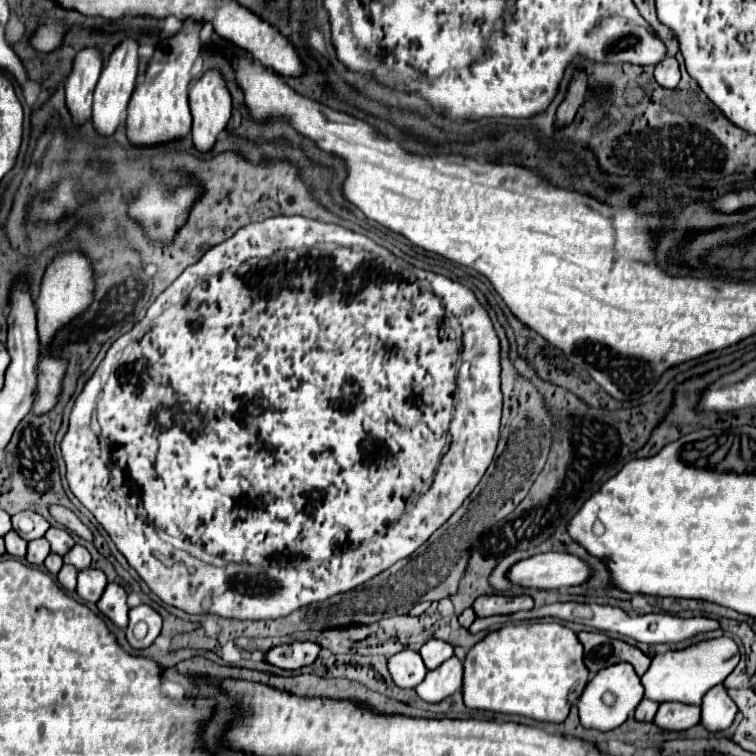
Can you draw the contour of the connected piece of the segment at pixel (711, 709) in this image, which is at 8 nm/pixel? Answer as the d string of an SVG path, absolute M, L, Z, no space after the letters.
M715 685L705 693L701 703L701 725L709 733L719 733L729 729L735 715L737 715L737 705L727 695L727 689L723 685Z

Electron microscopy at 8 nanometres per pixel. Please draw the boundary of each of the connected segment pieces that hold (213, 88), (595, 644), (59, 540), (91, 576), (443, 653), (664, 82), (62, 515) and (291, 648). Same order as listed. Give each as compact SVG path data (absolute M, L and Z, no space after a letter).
M219 69L205 71L189 89L193 115L193 141L199 151L209 151L231 117L231 93Z
M581 631L579 641L585 647L585 665L589 667L591 673L597 673L613 663L627 661L635 667L637 675L643 675L651 665L651 657L647 657L641 649L619 639L611 639L609 635L603 633Z
M51 527L45 533L45 539L51 543L51 551L57 553L57 555L65 555L75 545L73 537L65 529L61 529L61 527Z
M83 569L77 575L77 595L87 603L97 603L107 587L107 577L101 569Z
M431 639L421 647L421 657L427 669L437 669L443 661L447 661L449 657L453 657L453 647L445 641L439 639Z
M665 57L663 61L659 61L655 65L655 81L661 87L673 89L679 83L679 79L681 79L681 75L679 75L679 63L677 63L677 59Z
M49 505L49 515L51 515L59 525L71 529L71 531L77 533L79 537L83 537L83 539L87 539L87 541L93 541L91 531L89 531L89 529L79 521L79 517L77 517L73 511L69 511L67 507L61 507L61 505Z
M285 643L279 647L273 647L269 653L265 653L265 659L281 669L301 669L307 665L313 665L321 653L321 647L317 643Z

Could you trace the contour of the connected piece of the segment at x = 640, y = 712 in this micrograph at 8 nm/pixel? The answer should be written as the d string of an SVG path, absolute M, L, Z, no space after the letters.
M643 699L643 701L637 705L637 709L635 709L635 719L637 719L637 721L651 723L653 717L655 717L655 713L657 713L657 707L659 707L659 705L655 705L655 701Z

